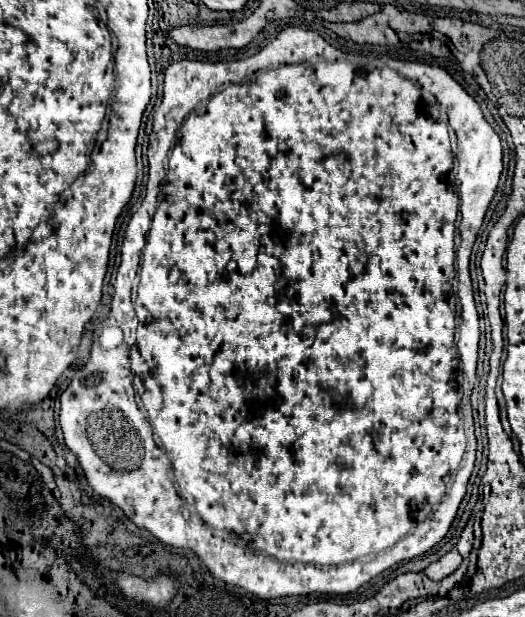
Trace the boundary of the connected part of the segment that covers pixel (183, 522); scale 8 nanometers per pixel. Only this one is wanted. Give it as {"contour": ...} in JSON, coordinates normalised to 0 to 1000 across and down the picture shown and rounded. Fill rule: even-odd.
{"contour":[[[549,42],[549,45],[541,45],[541,49],[537,49],[537,52],[533,52],[533,55],[530,55],[530,58],[526,58],[526,62],[522,62],[522,65],[518,65],[518,68],[514,68],[514,71],[510,71],[510,75],[507,75],[507,78],[503,78],[503,81],[499,81],[499,84],[491,84],[491,88],[488,88],[488,91],[480,91],[480,94],[469,94],[469,97],[453,97],[453,100],[377,100],[377,97],[339,97],[339,100],[331,100],[331,104],[324,104],[324,107],[320,107],[320,113],[316,113],[316,117],[312,117],[312,156],[309,156],[309,169],[305,169],[305,172],[301,172],[301,175],[297,175],[297,182],[293,182],[293,191],[291,191],[291,198],[290,198],[290,217],[286,217],[286,220],[284,220],[284,237],[282,237],[282,271],[284,271],[284,277],[282,277],[282,297],[280,297],[280,301],[278,301],[278,316],[276,316],[276,321],[274,321],[274,324],[272,324],[272,327],[270,327],[270,337],[267,337],[267,344],[255,344],[255,345],[253,345],[253,348],[251,348],[251,353],[248,353],[248,360],[244,360],[244,366],[240,366],[240,379],[236,379],[236,395],[232,395],[232,421],[229,421],[229,431],[225,431],[225,444],[221,444],[221,460],[217,460],[217,483],[213,483],[213,499],[210,499],[210,509],[206,509],[206,515],[202,515],[202,517],[200,517],[200,519],[198,519],[198,520],[196,520],[196,522],[192,522],[192,524],[190,524],[190,525],[189,525],[189,527],[187,527],[187,528],[185,528],[185,530],[183,530],[183,535],[181,535],[181,536],[179,536],[179,541],[177,541],[177,545],[181,545],[181,546],[187,546],[187,551],[179,551],[179,554],[175,554],[175,567],[171,567],[171,583],[168,583],[168,587],[164,587],[164,593],[160,593],[160,596],[156,596],[156,600],[149,600],[149,603],[145,603],[145,606],[141,606],[141,613],[137,613],[137,619],[133,619],[133,626],[130,626],[130,629],[126,629],[126,635],[118,635],[118,645],[114,645],[114,652],[118,652],[118,658],[114,658],[114,671],[110,671],[110,681],[114,681],[114,690],[118,690],[118,700],[122,700],[122,716],[126,716],[126,723],[130,723],[130,726],[133,726],[133,733],[141,733],[141,736],[145,736],[145,742],[149,742],[149,749],[152,749],[152,759],[156,759],[156,765],[160,765],[160,775],[164,775],[164,781],[168,781],[168,784],[171,784],[171,791],[175,791],[175,794],[179,794],[179,801],[183,801],[183,804],[194,804],[194,807],[202,807],[202,810],[210,810],[210,814],[213,814],[213,817],[217,817],[217,820],[225,820],[225,823],[229,823],[229,827],[232,827],[232,830],[236,830],[236,833],[240,833],[240,836],[244,836],[244,843],[251,843],[251,846],[255,846],[255,849],[259,849],[259,853],[263,853],[263,856],[274,856],[274,859],[286,859],[286,862],[290,862],[290,865],[293,865],[293,869],[297,869],[297,862],[301,862],[301,872],[305,872],[305,875],[309,875],[309,878],[316,878],[316,882],[320,882],[320,885],[331,885],[331,888],[358,888],[358,891],[366,891],[366,895],[370,895],[370,898],[373,898],[373,901],[377,901],[377,904],[381,904],[381,911],[385,911],[385,914],[389,914],[389,917],[392,917],[392,921],[396,921],[396,924],[400,924],[400,930],[404,930],[404,934],[408,934],[408,937],[415,937],[415,940],[427,940],[427,943],[430,943],[430,947],[446,947],[446,950],[457,950],[457,953],[465,953],[465,956],[472,956],[472,959],[480,959],[480,963],[484,963],[484,966],[491,966],[491,969],[503,969],[503,972],[514,972],[514,969],[537,969],[537,966],[583,966],[583,963],[667,963],[667,959],[678,959],[678,956],[682,956],[682,953],[686,953],[686,950],[690,950],[690,947],[697,947],[697,943],[701,943],[701,940],[709,940],[709,937],[712,937],[712,934],[720,934],[720,930],[724,930],[724,927],[731,927],[731,924],[739,924],[739,921],[743,921],[743,917],[750,917],[750,914],[758,914],[758,911],[770,911],[770,908],[785,908],[785,904],[792,904],[792,901],[804,901],[804,898],[811,898],[811,895],[815,895],[815,891],[819,891],[819,888],[827,888],[827,885],[830,885],[830,882],[834,882],[834,878],[838,878],[838,875],[842,875],[842,872],[846,872],[846,869],[850,869],[850,862],[853,862],[853,859],[857,859],[857,853],[861,853],[861,843],[865,843],[865,840],[869,840],[869,830],[872,830],[872,820],[876,820],[876,814],[880,814],[880,807],[884,807],[884,801],[888,801],[888,784],[891,784],[891,775],[895,775],[895,768],[899,768],[899,765],[901,765],[901,760],[903,760],[903,750],[905,750],[905,744],[907,744],[907,724],[909,724],[909,712],[907,712],[907,707],[905,707],[905,697],[903,697],[903,679],[901,679],[901,673],[899,673],[899,660],[897,660],[897,648],[895,648],[895,645],[897,645],[897,639],[899,639],[899,632],[901,632],[901,621],[903,621],[903,616],[905,616],[905,613],[907,613],[907,583],[910,583],[910,545],[914,545],[914,535],[910,535],[910,506],[907,506],[907,496],[903,496],[903,480],[901,480],[901,464],[899,464],[899,457],[895,457],[895,444],[891,444],[891,425],[895,425],[895,408],[899,408],[899,399],[903,399],[903,389],[907,389],[907,379],[910,379],[910,373],[914,373],[914,366],[918,366],[918,357],[922,357],[922,347],[926,347],[926,340],[930,340],[930,331],[933,331],[933,324],[937,324],[937,318],[941,318],[941,308],[945,308],[945,301],[949,301],[949,292],[952,292],[952,279],[956,279],[956,230],[952,230],[952,220],[949,220],[949,217],[945,217],[945,214],[941,214],[941,207],[937,207],[937,204],[933,204],[933,201],[930,201],[930,198],[926,198],[926,191],[922,191],[922,185],[918,185],[918,178],[914,178],[914,172],[910,172],[910,165],[907,165],[907,162],[903,162],[903,159],[899,159],[899,156],[891,156],[891,152],[888,152],[888,146],[884,146],[884,143],[880,143],[880,139],[876,139],[876,136],[872,136],[872,133],[869,133],[869,130],[865,130],[865,126],[861,126],[861,123],[857,123],[857,120],[853,120],[853,117],[850,117],[850,113],[842,113],[842,110],[834,110],[834,107],[815,107],[815,104],[806,104],[806,102],[802,102],[802,104],[800,104],[800,100],[783,100],[783,99],[773,99],[773,97],[771,97],[771,99],[768,99],[768,97],[758,97],[758,96],[747,96],[747,94],[745,94],[745,92],[741,92],[741,91],[724,91],[724,92],[712,92],[712,91],[693,91],[693,89],[686,89],[686,88],[678,88],[678,86],[672,86],[672,84],[665,84],[665,86],[659,86],[659,84],[651,84],[651,83],[650,83],[650,81],[644,81],[644,79],[640,79],[640,78],[638,78],[638,76],[634,76],[634,75],[632,75],[632,73],[629,73],[629,71],[627,71],[627,70],[625,70],[625,68],[621,68],[621,65],[613,65],[613,58],[606,58],[606,55],[604,55],[604,53],[602,53],[602,52],[598,52],[598,50],[594,50],[594,49],[575,49],[575,45],[564,45],[564,42]],[[194,765],[198,765],[198,768],[213,768],[213,771],[217,771],[217,768],[221,768],[221,778],[198,778],[198,781],[202,781],[202,784],[206,784],[206,788],[210,788],[210,794],[198,794],[198,791],[206,791],[206,788],[190,788],[190,784],[187,784],[187,768],[194,768]]]}

